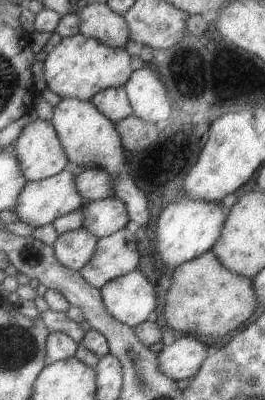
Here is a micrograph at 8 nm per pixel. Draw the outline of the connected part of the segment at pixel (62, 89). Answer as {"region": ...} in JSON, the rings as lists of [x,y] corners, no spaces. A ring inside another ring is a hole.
{"region":[[[84,34],[62,38],[43,61],[47,88],[61,98],[78,98],[91,101],[92,97],[106,88],[122,87],[128,81],[131,56],[125,49],[111,48],[97,39]]]}

